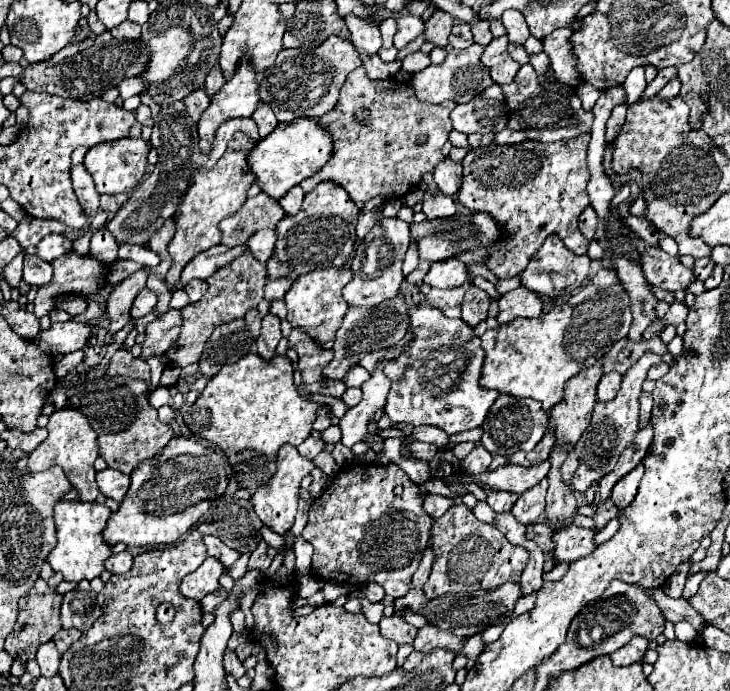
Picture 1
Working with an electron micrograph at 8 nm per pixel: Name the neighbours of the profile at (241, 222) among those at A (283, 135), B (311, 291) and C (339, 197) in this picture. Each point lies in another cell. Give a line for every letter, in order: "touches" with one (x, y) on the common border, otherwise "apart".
A: touches (269, 196)
B: apart
C: touches (279, 222)

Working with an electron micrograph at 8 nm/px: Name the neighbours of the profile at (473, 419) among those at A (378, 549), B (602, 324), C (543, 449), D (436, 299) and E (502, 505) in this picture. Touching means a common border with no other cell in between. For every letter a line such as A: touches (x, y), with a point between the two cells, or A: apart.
A: apart
B: touches (482, 368)
C: apart
D: touches (441, 310)
E: apart

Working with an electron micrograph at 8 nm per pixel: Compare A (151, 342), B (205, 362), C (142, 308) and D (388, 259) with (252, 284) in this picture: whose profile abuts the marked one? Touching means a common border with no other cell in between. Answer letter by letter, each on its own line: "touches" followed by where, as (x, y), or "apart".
A: touches (180, 326)
B: touches (212, 332)
C: apart
D: apart

